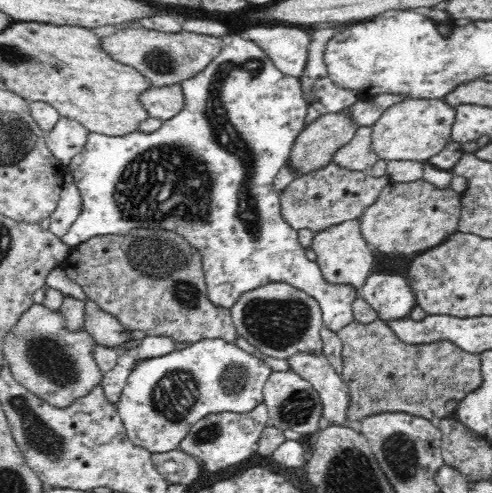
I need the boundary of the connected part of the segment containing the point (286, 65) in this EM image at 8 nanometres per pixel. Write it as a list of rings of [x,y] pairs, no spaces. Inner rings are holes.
[[[290,25],[248,26],[243,37],[263,48],[273,64],[288,76],[302,78],[310,57],[312,34]]]

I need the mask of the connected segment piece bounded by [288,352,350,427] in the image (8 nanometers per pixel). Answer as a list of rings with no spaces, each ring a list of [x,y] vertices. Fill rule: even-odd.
[[[296,352],[288,358],[292,370],[304,377],[319,392],[323,417],[334,425],[348,424],[350,390],[346,381],[337,374],[322,353]]]

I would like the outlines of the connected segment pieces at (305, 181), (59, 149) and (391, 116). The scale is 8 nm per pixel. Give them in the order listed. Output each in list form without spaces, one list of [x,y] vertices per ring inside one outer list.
[[[332,162],[316,172],[298,176],[280,192],[281,215],[298,230],[311,230],[314,234],[332,226],[357,220],[366,208],[376,204],[380,192],[391,183],[388,175],[372,176],[368,172],[353,171]]]
[[[61,117],[59,124],[46,133],[45,141],[49,151],[66,166],[71,163],[74,156],[82,152],[88,132],[76,120]]]
[[[402,99],[388,107],[371,127],[372,148],[380,159],[427,161],[440,154],[451,140],[456,118],[454,105],[446,99]]]

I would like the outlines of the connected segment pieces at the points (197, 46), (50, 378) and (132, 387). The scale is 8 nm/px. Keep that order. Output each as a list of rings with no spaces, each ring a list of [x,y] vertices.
[[[126,28],[111,38],[102,38],[100,43],[113,60],[130,64],[146,75],[154,86],[166,87],[190,80],[198,72],[204,71],[219,55],[224,40],[212,36],[198,35],[194,32],[160,32],[148,28]]]
[[[34,303],[6,333],[3,356],[21,385],[56,407],[67,407],[103,380],[103,372],[93,355],[94,343],[86,330],[68,330],[60,311],[54,312],[43,304]]]
[[[222,339],[200,340],[185,349],[174,350],[166,356],[136,364],[116,402],[118,414],[132,443],[151,453],[168,452],[178,448],[179,442],[196,421],[222,412],[246,414],[264,403],[263,390],[271,372],[268,365],[240,349],[238,345],[228,344]]]

